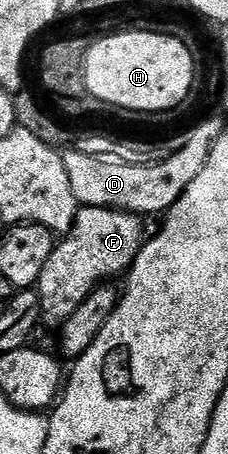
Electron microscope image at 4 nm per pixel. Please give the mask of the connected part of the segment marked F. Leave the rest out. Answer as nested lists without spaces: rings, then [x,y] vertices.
[[[81,206],[73,227],[55,244],[40,279],[36,292],[42,308],[41,320],[60,327],[92,295],[92,291],[103,283],[113,282],[130,272],[138,252],[148,240],[148,232],[142,226],[143,218],[136,213],[123,213],[121,209]]]

